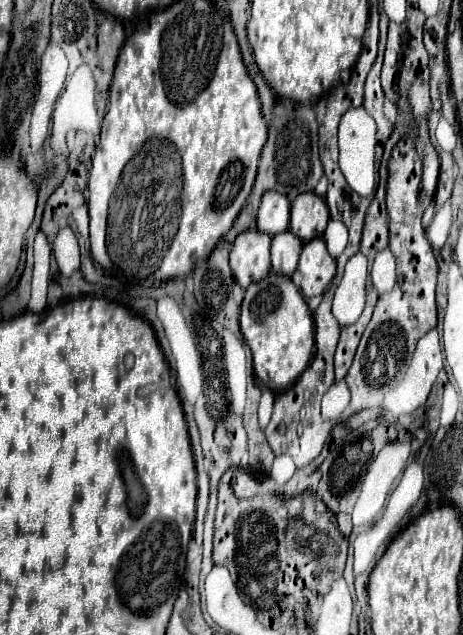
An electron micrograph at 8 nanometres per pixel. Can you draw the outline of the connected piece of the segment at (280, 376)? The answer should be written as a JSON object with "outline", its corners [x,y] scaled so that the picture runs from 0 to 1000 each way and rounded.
{"outline":[[[581,430],[555,446],[542,446],[521,477],[521,524],[546,556],[551,594],[590,616],[629,609],[663,581],[676,559],[676,499],[629,436]]]}

